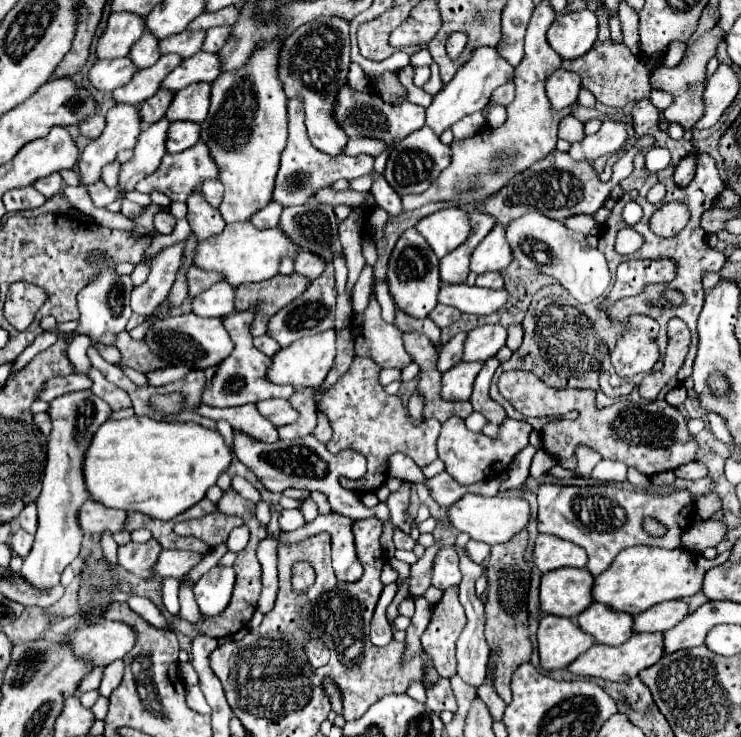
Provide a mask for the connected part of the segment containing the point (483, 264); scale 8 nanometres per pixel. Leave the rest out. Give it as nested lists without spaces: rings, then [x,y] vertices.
[[[496,224],[490,234],[474,250],[470,270],[476,274],[484,272],[502,272],[512,262],[512,248],[506,240],[506,228]]]

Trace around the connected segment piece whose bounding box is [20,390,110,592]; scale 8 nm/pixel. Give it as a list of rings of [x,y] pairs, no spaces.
[[[80,390],[60,396],[50,402],[48,410],[52,418],[52,432],[48,436],[48,462],[42,478],[42,492],[36,500],[38,506],[38,532],[30,554],[22,564],[22,578],[40,592],[60,584],[62,570],[72,564],[82,544],[82,528],[78,522],[80,506],[90,498],[84,482],[84,458],[96,430],[108,420],[110,406],[92,394],[92,390]]]

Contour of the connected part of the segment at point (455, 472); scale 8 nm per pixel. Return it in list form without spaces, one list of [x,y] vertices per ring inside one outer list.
[[[452,416],[442,424],[442,432],[438,436],[438,458],[446,464],[446,472],[458,482],[458,484],[474,484],[480,480],[490,478],[495,471],[503,471],[514,460],[514,456],[528,446],[528,436],[532,432],[532,426],[524,420],[512,420],[506,418],[506,424],[502,424],[496,438],[488,438],[484,434],[470,432],[464,426],[464,420],[458,416]]]

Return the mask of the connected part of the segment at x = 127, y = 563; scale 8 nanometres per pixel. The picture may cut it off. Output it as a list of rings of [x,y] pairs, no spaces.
[[[154,538],[146,544],[128,542],[124,546],[118,546],[118,564],[128,572],[136,574],[138,578],[148,580],[154,578],[154,564],[158,562],[160,552],[162,546]]]

